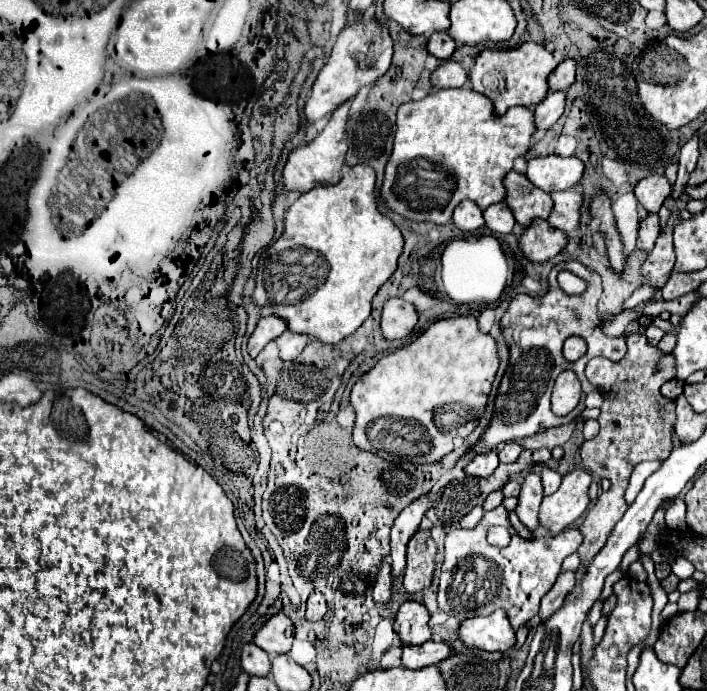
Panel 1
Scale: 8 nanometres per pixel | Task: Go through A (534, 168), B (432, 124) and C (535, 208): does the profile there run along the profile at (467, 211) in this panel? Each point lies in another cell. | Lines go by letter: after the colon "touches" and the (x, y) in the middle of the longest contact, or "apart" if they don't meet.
A: apart
B: touches (461, 201)
C: apart

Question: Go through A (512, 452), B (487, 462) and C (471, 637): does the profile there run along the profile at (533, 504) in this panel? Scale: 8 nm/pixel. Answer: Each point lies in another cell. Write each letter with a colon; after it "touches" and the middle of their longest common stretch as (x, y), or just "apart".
A: apart
B: apart
C: apart

